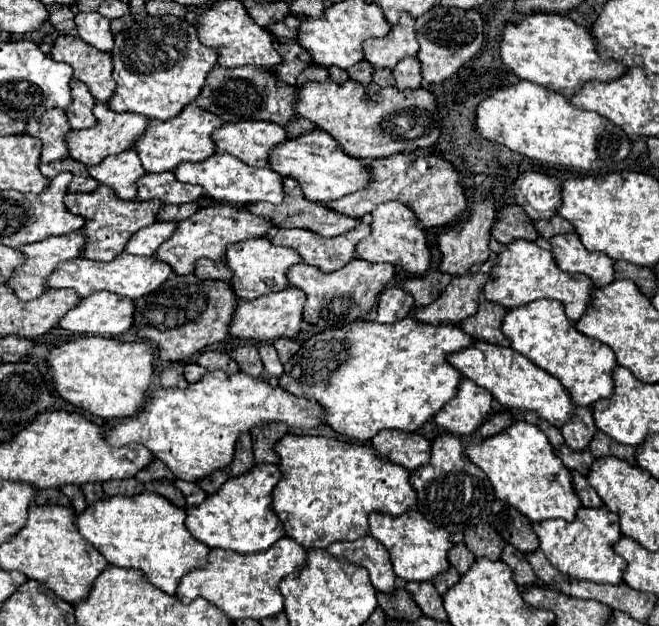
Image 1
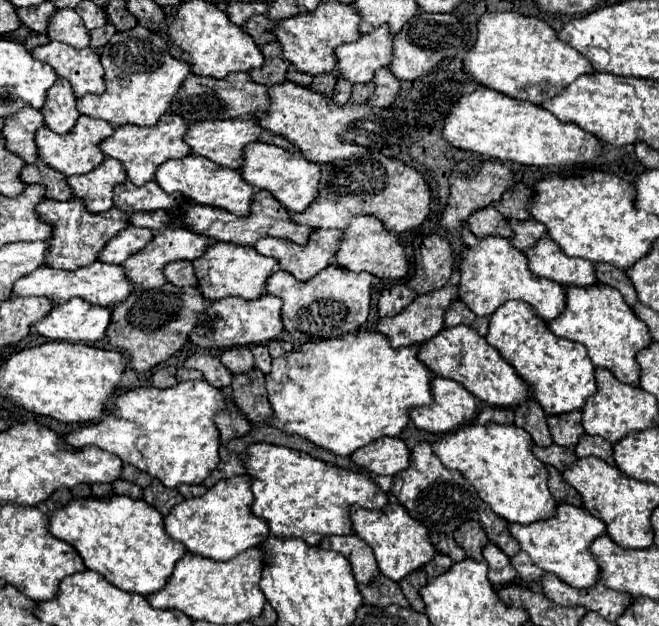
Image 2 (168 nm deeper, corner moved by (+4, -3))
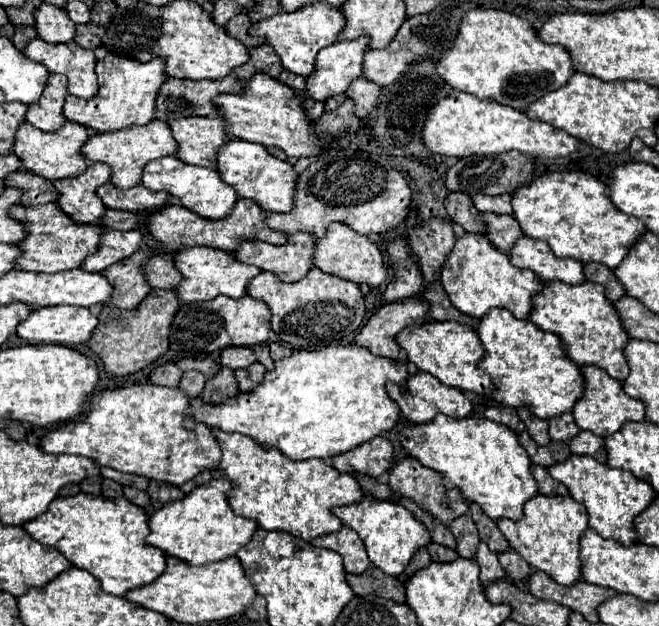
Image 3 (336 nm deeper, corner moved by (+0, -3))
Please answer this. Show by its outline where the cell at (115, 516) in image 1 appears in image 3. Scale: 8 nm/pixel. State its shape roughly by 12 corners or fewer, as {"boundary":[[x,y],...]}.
{"boundary":[[54,498],[24,524],[114,596],[154,582],[148,512],[126,498]]}

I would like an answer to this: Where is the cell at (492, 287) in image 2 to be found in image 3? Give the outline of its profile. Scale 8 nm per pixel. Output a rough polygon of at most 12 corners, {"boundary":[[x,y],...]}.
{"boundary":[[484,234],[442,266],[452,304],[474,318],[528,318],[544,282]]}

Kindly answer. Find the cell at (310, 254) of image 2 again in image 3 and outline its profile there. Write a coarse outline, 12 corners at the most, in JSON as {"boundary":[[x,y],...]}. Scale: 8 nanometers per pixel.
{"boundary":[[290,234],[284,246],[244,242],[236,258],[296,282],[312,268],[316,238]]}

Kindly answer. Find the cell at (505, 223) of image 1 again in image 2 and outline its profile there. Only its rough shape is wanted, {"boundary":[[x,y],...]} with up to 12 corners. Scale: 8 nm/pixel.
{"boundary":[[494,206],[472,212],[470,232],[508,238],[512,234],[506,218]]}

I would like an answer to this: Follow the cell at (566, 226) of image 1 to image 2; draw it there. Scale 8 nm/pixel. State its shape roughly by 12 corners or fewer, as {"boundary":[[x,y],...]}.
{"boundary":[[508,218],[514,230],[508,240],[523,252],[546,236],[536,220]]}

